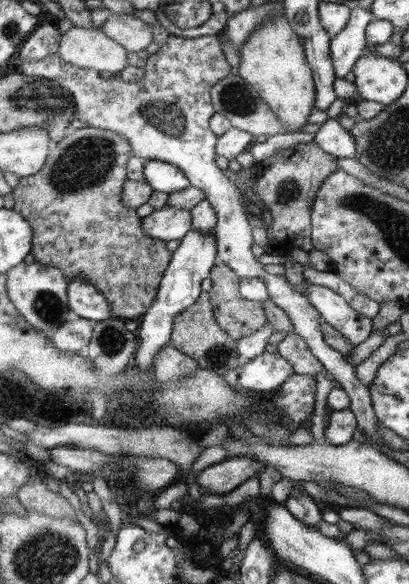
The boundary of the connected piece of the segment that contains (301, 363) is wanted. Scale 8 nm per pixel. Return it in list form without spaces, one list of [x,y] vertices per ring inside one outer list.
[[[294,331],[278,343],[277,351],[292,363],[297,374],[316,376],[322,373],[326,379],[332,381],[334,388],[340,388],[338,380],[322,366],[322,362],[310,351],[304,338]]]

